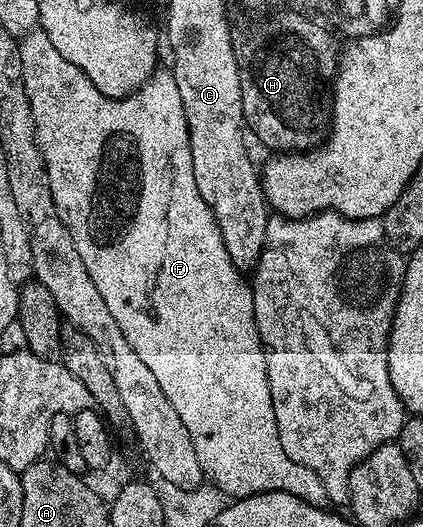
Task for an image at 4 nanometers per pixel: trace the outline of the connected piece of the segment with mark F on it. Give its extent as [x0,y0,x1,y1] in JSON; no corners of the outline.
[18,29,327,507]

